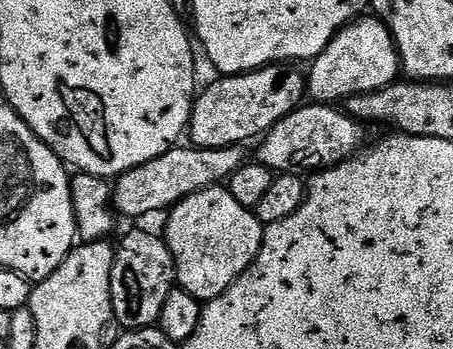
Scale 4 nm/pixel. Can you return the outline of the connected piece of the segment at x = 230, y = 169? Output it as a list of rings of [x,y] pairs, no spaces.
[[[227,145],[221,149],[184,148],[166,151],[166,155],[158,155],[158,159],[150,159],[150,163],[142,163],[115,178],[112,185],[112,208],[121,218],[148,217],[151,213],[171,211],[179,201],[198,191],[224,185],[250,157],[244,145]]]

